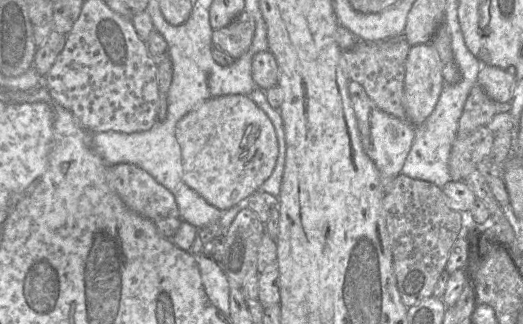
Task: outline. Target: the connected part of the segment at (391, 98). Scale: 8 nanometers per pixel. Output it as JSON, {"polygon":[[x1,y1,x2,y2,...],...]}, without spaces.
{"polygon":[[404,37,375,42,358,41,352,49,342,51,340,58,340,65,349,81,359,83,378,109,405,122,409,122,404,108,404,80,410,48]]}

